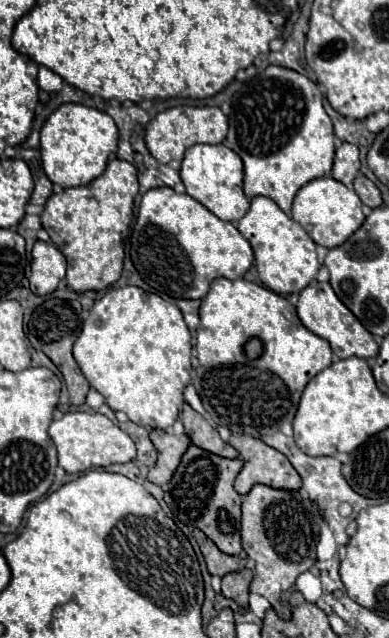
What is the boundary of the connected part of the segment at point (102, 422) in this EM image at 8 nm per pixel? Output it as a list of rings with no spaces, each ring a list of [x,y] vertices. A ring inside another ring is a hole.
[[[97,411],[65,413],[61,419],[55,419],[49,425],[49,437],[57,447],[59,465],[67,473],[75,473],[75,475],[95,467],[107,467],[111,463],[127,463],[135,457],[133,439],[125,431],[121,431],[113,421],[109,421],[105,415]]]

